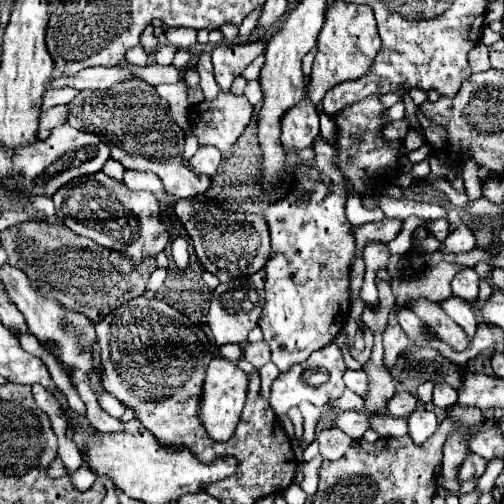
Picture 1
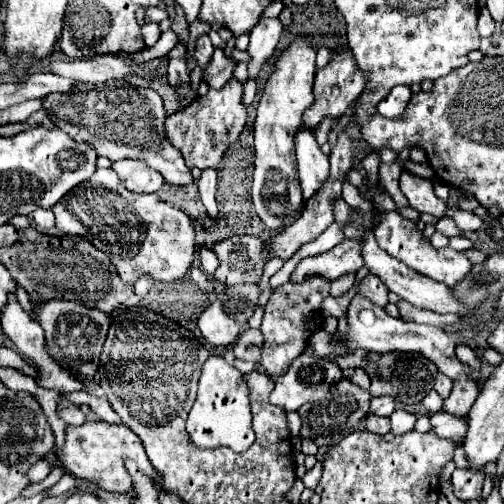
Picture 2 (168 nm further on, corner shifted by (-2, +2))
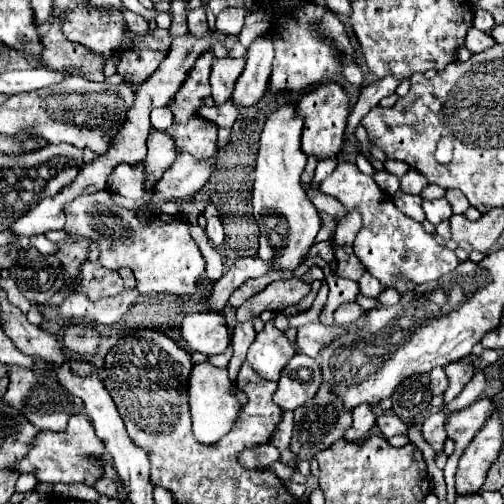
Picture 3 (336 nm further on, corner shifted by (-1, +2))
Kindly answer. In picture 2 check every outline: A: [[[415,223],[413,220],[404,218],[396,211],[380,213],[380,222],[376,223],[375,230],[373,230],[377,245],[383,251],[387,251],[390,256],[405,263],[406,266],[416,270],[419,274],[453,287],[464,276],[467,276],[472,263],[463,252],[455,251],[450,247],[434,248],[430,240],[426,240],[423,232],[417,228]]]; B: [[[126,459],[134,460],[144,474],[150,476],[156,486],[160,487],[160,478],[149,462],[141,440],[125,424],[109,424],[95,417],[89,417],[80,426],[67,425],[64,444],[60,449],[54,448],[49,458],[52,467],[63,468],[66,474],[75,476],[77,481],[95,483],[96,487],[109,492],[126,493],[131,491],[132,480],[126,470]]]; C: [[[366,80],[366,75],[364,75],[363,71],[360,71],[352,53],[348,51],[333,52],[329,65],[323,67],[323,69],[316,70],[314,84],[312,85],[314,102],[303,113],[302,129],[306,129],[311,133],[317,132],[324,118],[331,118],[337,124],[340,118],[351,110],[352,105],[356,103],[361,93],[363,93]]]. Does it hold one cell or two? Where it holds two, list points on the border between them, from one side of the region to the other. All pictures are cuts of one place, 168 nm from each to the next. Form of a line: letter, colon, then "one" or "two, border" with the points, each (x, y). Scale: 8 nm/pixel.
A: one
B: one
C: one

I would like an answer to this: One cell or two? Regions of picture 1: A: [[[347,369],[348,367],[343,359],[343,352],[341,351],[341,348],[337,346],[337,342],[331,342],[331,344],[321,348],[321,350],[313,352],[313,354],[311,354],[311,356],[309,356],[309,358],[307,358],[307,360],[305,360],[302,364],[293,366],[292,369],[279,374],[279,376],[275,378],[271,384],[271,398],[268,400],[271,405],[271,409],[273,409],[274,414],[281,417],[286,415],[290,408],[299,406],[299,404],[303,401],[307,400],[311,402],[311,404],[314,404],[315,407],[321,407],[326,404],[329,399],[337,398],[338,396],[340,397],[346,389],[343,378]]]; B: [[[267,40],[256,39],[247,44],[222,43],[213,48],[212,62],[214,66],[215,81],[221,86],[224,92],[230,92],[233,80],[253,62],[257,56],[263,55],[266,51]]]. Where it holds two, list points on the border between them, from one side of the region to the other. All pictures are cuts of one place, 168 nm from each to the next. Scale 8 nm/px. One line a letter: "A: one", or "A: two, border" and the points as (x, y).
A: one
B: one

